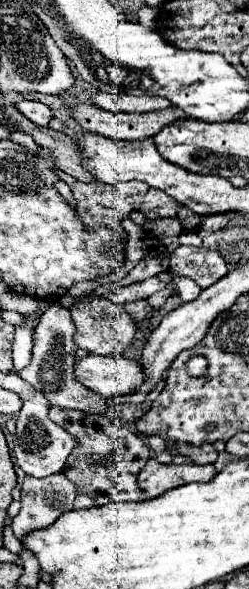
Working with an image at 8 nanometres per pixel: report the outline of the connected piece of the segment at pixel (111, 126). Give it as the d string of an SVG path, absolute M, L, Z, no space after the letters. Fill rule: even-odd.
M78 103L72 107L72 117L84 131L98 133L112 139L148 139L156 131L166 127L176 119L188 119L178 107L168 107L168 111L152 113L108 113L94 103Z

